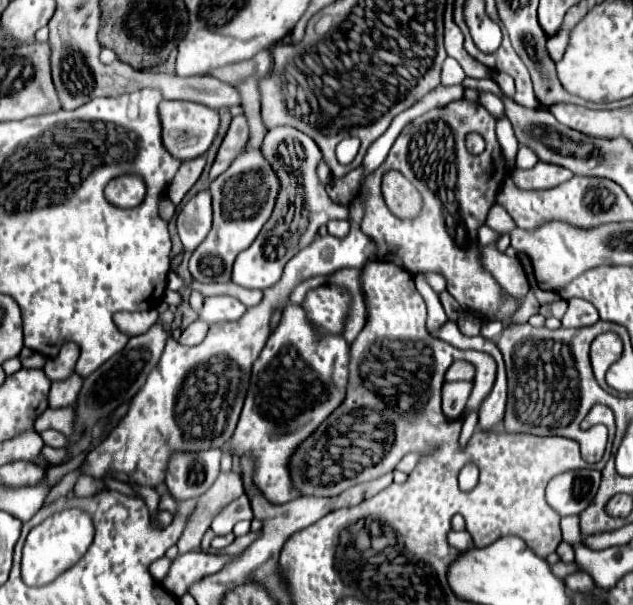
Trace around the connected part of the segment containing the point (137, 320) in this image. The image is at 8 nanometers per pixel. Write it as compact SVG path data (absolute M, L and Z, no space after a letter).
M156 309L138 311L138 313L118 313L114 321L118 323L118 329L128 335L146 333L156 323Z

